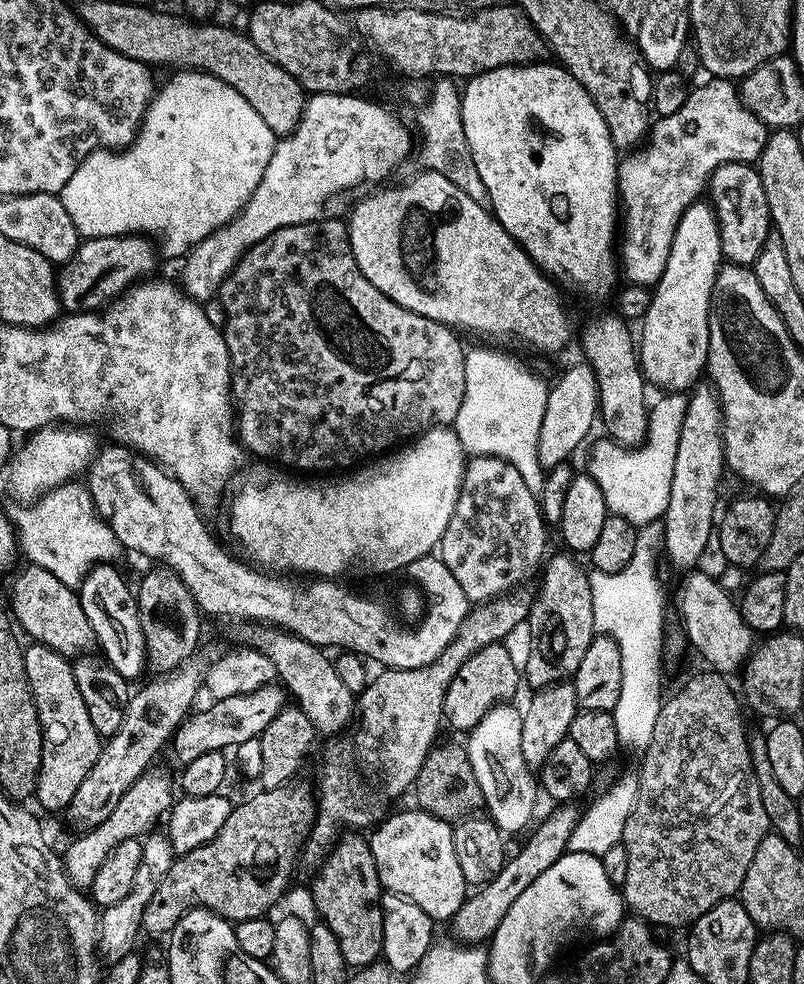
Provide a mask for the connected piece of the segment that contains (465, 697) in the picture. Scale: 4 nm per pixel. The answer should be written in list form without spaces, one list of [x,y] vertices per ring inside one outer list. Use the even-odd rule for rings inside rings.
[[[503,643],[482,646],[478,654],[470,654],[470,659],[454,674],[454,682],[450,682],[450,690],[446,690],[444,699],[444,720],[452,723],[461,734],[472,731],[490,709],[496,708],[500,704],[511,701],[512,695],[516,692],[516,687],[522,684],[522,672],[512,661],[510,653],[504,649]]]

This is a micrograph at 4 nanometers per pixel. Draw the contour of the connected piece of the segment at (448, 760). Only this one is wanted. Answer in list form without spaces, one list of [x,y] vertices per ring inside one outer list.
[[[437,743],[428,753],[426,762],[422,762],[422,770],[414,785],[416,800],[421,809],[437,816],[440,820],[455,822],[471,816],[483,805],[484,795],[478,786],[478,778],[474,778],[474,766],[468,757],[468,749],[463,743]]]

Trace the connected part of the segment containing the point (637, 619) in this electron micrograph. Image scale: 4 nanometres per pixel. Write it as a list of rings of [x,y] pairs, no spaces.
[[[643,525],[636,533],[634,558],[630,558],[625,568],[617,572],[588,572],[594,602],[594,626],[597,633],[614,638],[614,642],[618,642],[618,654],[622,654],[622,694],[618,694],[618,706],[612,708],[611,714],[614,730],[618,730],[618,742],[625,749],[648,747],[662,703],[660,660],[666,627],[664,594],[656,577],[656,552],[658,556],[661,544],[661,525]]]

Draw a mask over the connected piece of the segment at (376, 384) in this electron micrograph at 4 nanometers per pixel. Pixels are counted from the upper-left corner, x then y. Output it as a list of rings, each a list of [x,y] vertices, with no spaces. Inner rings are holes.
[[[343,219],[315,220],[309,224],[274,230],[241,257],[236,268],[220,285],[218,300],[224,303],[222,331],[232,363],[232,398],[234,412],[238,417],[238,439],[251,455],[253,452],[256,456],[269,456],[272,460],[281,460],[288,470],[301,468],[304,471],[301,473],[304,474],[324,474],[327,473],[324,472],[327,468],[351,469],[359,456],[372,458],[377,454],[387,453],[401,442],[427,432],[433,425],[455,425],[458,406],[462,406],[466,390],[465,345],[460,345],[460,340],[456,337],[459,335],[453,329],[430,318],[422,318],[422,314],[414,314],[414,310],[403,308],[398,302],[382,294],[378,286],[374,286],[364,277],[352,253],[348,241],[348,225]]]

